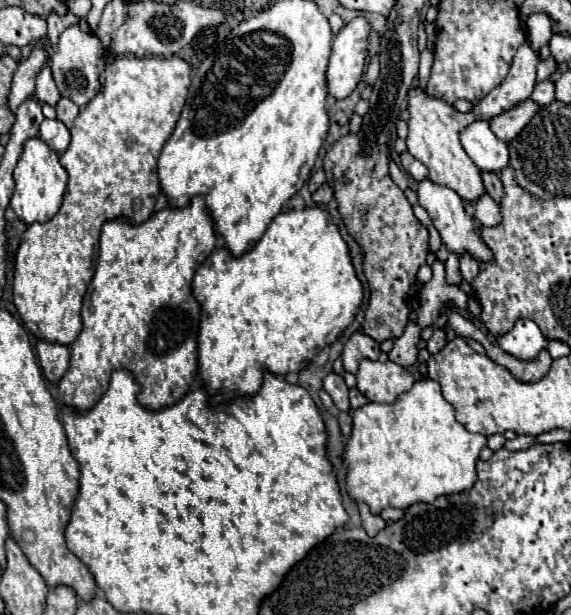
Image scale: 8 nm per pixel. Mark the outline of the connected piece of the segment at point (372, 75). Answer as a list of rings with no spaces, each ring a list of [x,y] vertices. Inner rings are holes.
[[[374,55],[374,57],[372,57],[372,61],[370,61],[370,63],[368,63],[368,67],[366,67],[364,81],[366,81],[368,85],[374,85],[374,83],[376,83],[376,79],[378,79],[378,73],[380,73],[380,63],[378,63],[378,55]]]

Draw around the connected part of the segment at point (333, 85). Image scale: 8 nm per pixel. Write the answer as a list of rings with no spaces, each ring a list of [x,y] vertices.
[[[356,17],[342,27],[342,31],[332,41],[332,55],[328,63],[328,93],[334,99],[348,97],[358,81],[362,79],[368,55],[370,21],[366,17]]]

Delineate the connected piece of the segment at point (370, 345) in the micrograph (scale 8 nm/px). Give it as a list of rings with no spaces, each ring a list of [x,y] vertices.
[[[356,331],[344,345],[342,351],[342,361],[344,361],[344,369],[350,373],[358,371],[358,363],[362,359],[372,359],[376,361],[380,355],[380,343],[374,341],[372,337],[368,337],[362,331]]]

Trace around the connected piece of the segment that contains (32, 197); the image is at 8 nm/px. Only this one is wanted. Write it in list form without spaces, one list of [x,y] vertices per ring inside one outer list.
[[[34,137],[34,139],[26,141],[24,153],[20,155],[18,165],[14,169],[14,181],[16,181],[16,187],[14,187],[14,195],[10,199],[10,207],[14,209],[18,219],[22,219],[26,225],[46,223],[60,209],[62,195],[64,195],[66,183],[68,183],[68,173],[60,165],[58,153],[54,153],[44,141]]]

